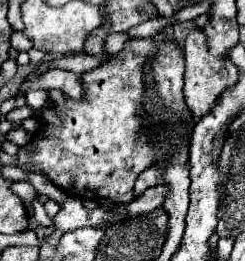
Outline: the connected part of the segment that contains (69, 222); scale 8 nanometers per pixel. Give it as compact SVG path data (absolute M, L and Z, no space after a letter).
M70 196L64 204L62 210L56 214L54 218L54 226L62 232L70 232L76 228L84 228L84 226L96 226L100 222L110 220L114 214L112 212L104 212L102 208L84 208L82 202L74 196Z

